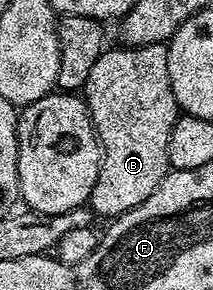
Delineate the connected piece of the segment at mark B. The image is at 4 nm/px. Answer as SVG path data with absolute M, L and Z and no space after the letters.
M137 44L135 46L109 47L94 62L82 89L84 101L88 103L88 113L96 128L96 138L100 141L100 173L94 190L90 208L97 217L115 218L123 212L134 210L168 175L168 143L170 130L174 126L178 109L174 90L170 86L168 73L168 50L164 44Z

